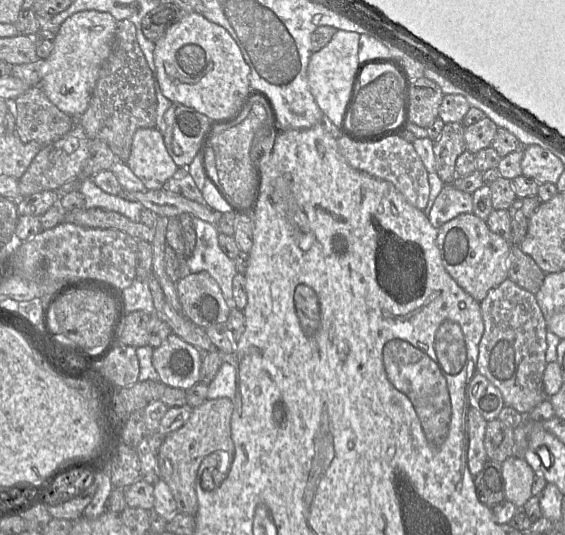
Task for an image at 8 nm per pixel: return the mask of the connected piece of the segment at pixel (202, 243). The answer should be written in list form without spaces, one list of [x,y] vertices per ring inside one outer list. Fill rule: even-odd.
[[[193,218],[196,244],[187,265],[190,273],[208,272],[218,283],[230,309],[236,308],[233,298],[232,281],[237,274],[234,260],[221,250],[215,225]]]

